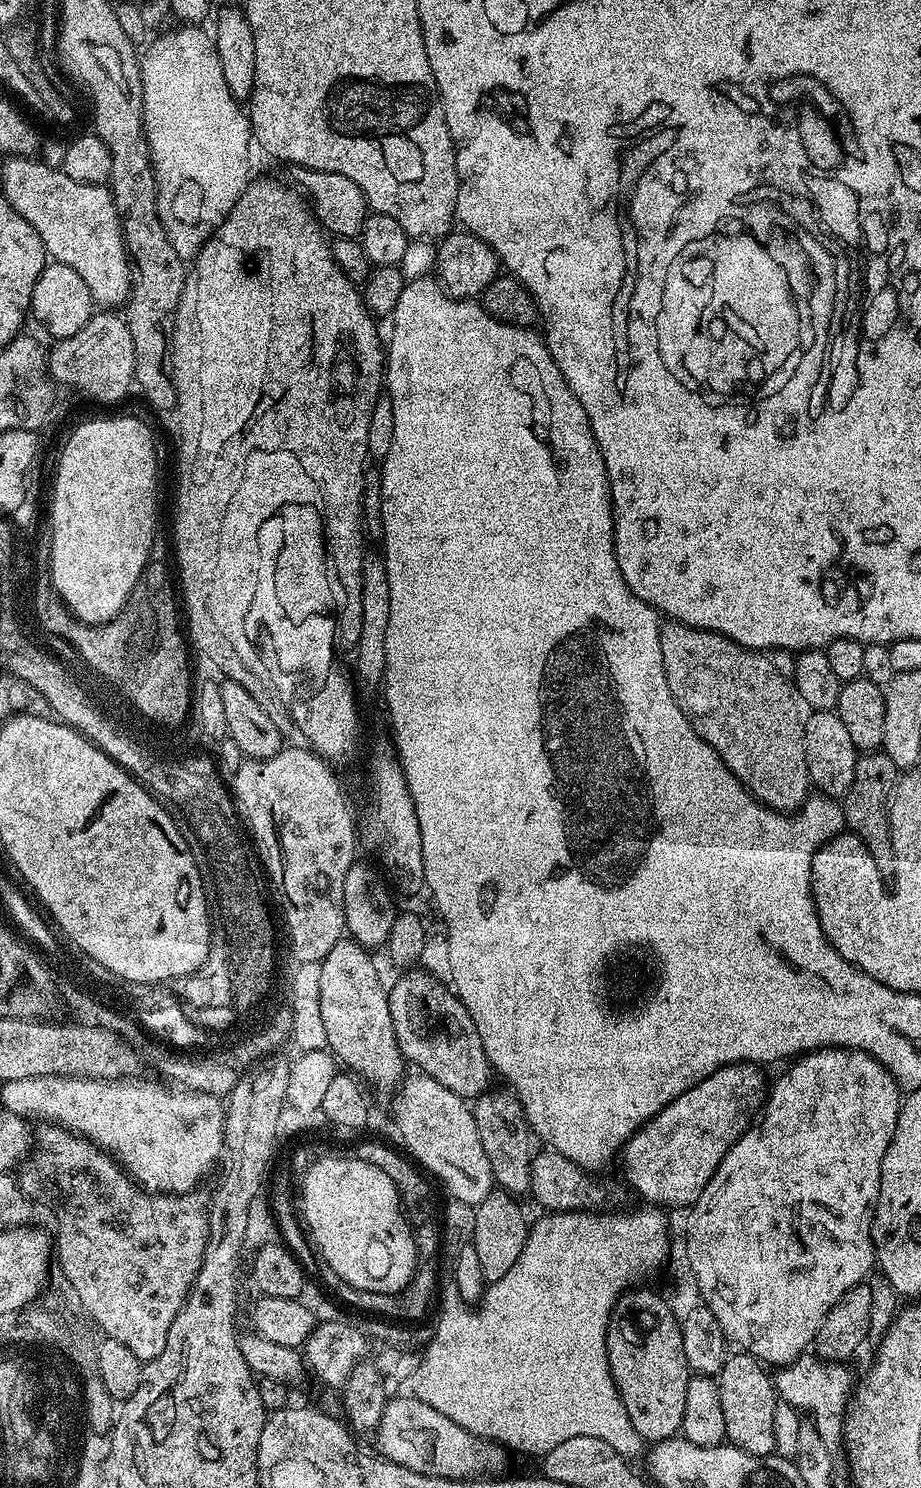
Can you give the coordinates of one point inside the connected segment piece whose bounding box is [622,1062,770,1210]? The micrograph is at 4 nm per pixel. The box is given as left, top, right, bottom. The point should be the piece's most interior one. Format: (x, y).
(670, 1159)

